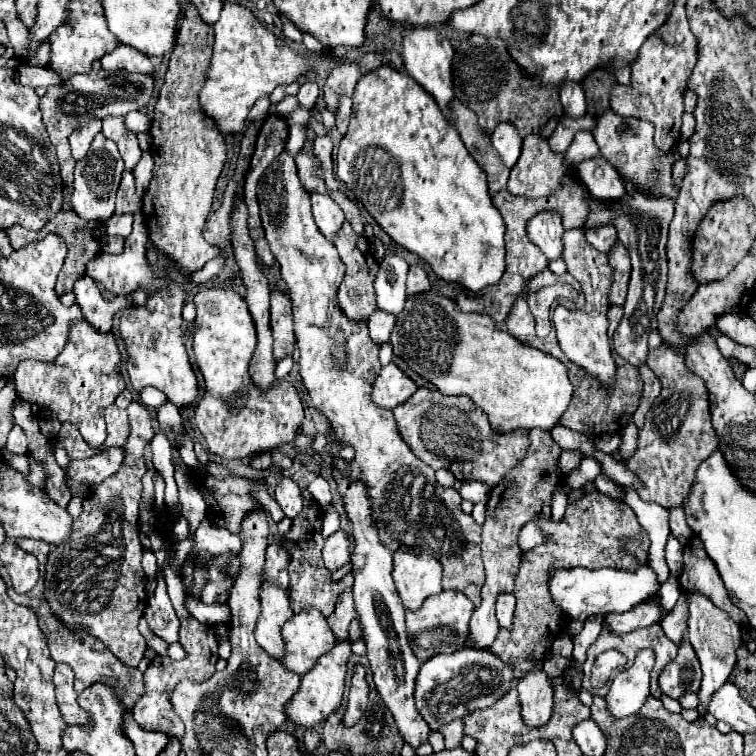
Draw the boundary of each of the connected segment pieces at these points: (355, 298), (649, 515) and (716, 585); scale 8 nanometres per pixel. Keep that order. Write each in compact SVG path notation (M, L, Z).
M347 221L335 237L335 247L339 251L339 257L347 265L347 275L339 287L339 305L351 319L369 317L377 309L373 287L375 275L371 275L371 269L367 267L359 235Z
M625 487L625 503L635 511L639 523L647 531L651 539L651 549L649 549L649 567L657 573L659 581L667 581L669 577L669 567L665 563L665 545L669 537L669 511L661 505L655 503L645 503L631 487Z
M691 539L683 547L683 571L679 575L679 585L683 593L701 593L709 597L719 609L727 611L741 629L749 627L747 615L731 601L715 563L711 563L711 557L707 557L699 539Z

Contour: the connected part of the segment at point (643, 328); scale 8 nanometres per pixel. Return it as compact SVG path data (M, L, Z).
M625 193L621 201L593 201L593 197L589 197L587 203L589 203L589 217L583 229L599 225L615 225L619 241L631 253L633 271L631 271L627 301L623 305L625 315L613 335L613 347L617 355L621 355L635 367L645 365L647 337L657 329L657 313L665 295L665 283L667 283L665 243L667 243L667 229L673 217L673 201L665 197L663 199L643 197L643 193L639 193L639 197L627 197Z

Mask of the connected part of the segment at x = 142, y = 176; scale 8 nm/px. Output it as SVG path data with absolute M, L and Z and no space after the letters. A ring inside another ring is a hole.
M145 151L141 161L137 163L137 167L133 169L133 175L135 175L135 185L137 185L137 195L143 195L149 181L151 181L151 171L153 171L153 157L151 157L151 151Z

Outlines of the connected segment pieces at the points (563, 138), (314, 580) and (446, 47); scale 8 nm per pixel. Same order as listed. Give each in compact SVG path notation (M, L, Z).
M585 115L581 119L571 119L571 117L561 117L555 133L549 137L549 147L557 153L565 153L575 137L575 133L579 131L595 131L597 119L591 115Z
M303 531L301 539L297 539L297 541L283 539L281 543L287 549L287 553L291 555L291 561L289 561L289 577L291 577L289 597L291 597L291 609L295 613L301 613L305 609L315 607L325 617L329 617L333 613L333 609L335 609L335 603L339 599L339 593L343 593L343 589L351 589L351 585L353 585L351 573L347 573L341 581L333 581L331 571L323 565L323 557L321 557L323 539L321 539L321 535L319 535L319 543L315 541L313 533L309 533L309 531Z
M413 27L407 29L403 35L403 67L407 75L411 75L427 93L431 93L439 105L439 109L445 113L445 117L451 117L451 101L455 99L453 89L453 55L455 49L447 35L443 35L439 29L433 27Z

